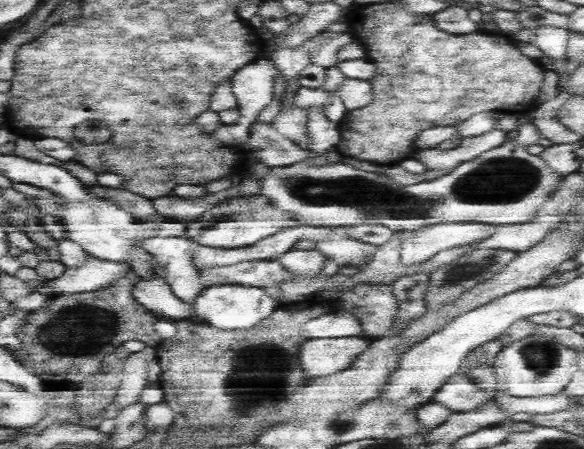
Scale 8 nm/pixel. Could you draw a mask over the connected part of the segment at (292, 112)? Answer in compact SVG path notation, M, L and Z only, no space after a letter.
M288 106L272 122L282 132L282 136L286 136L286 140L300 146L302 150L306 150L310 146L310 140L308 140L308 112L310 110L304 110L304 108L298 108L298 106Z

